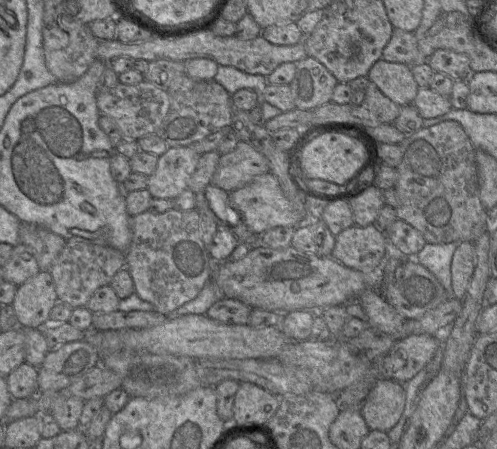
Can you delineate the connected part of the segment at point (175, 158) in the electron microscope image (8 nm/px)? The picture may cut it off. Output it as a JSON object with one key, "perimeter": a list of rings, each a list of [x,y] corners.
{"perimeter":[[[190,146],[168,148],[158,157],[157,167],[148,180],[147,190],[152,197],[177,199],[188,188],[200,156]]]}

